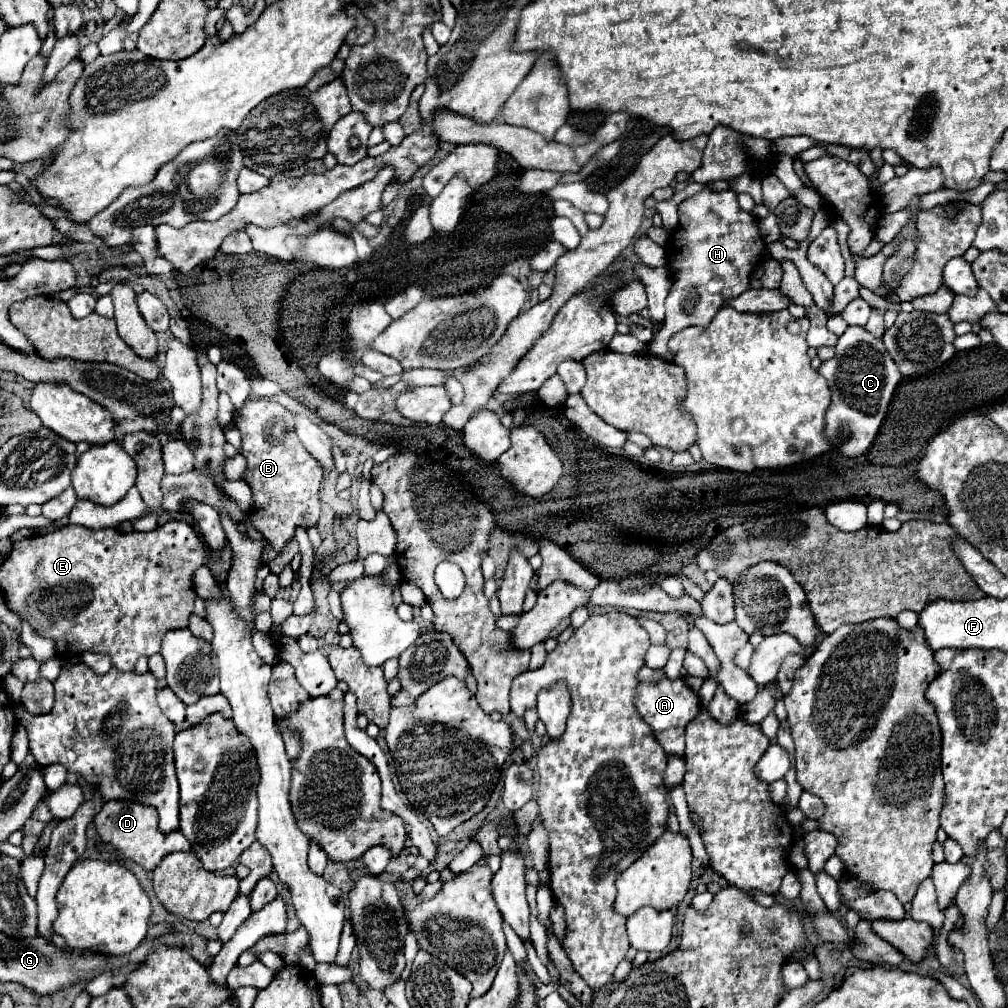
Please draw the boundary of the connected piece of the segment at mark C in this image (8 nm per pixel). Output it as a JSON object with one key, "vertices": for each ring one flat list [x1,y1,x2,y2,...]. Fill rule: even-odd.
{"vertices":[[847,327,835,349,835,357,825,361,817,371,827,379,831,391,831,405,825,411,823,433,841,455,859,457,869,449,880,430,895,387,903,381,903,375,899,373,891,355,885,351,883,341,873,337,863,327]]}

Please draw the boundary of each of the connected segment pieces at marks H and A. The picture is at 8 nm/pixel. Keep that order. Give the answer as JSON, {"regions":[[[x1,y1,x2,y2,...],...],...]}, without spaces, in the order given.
{"regions":[[[703,187,703,191,699,191,697,195,679,203,679,223,669,233,669,239,665,243,665,253,667,253,667,261,669,261,667,267,673,273,673,285,665,299,663,329,659,329,653,335,651,343,647,345,647,351,655,357,671,361,671,353,667,349,669,337,673,337,677,331,691,327,691,325,707,327,711,323,711,319,717,315,719,307,725,305,725,299,735,299,737,295,741,295,743,291,749,289,753,269,759,267,765,259,765,241,759,233,757,217,741,211,733,191,717,193,711,187]],[[663,677,659,683,639,683,639,687,637,687,635,707,637,707,639,715,649,723,655,737,661,741,667,755,671,755,671,753,683,755,683,749,685,749,685,737,683,737,685,735,685,725,697,715,697,711,701,707,695,696,695,692,691,691,681,681,681,678,677,679,677,681,669,681,667,677]]]}

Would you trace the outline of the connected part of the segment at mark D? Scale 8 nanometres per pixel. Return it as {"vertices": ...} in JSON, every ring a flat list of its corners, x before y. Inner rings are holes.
{"vertices":[[109,801,103,805,103,811,97,815,95,819,95,827,97,833,103,841,111,843,115,849,119,849,125,857,133,859,135,863,143,865,145,869,153,871,157,867,157,863,173,853,173,851,189,851,189,841,181,835,181,831,169,831,169,835,165,835,159,827,157,827,157,811,153,811,153,807,145,807,143,803,121,803,121,801]]}

